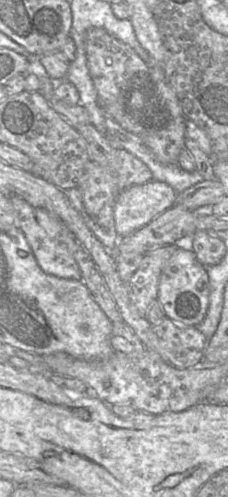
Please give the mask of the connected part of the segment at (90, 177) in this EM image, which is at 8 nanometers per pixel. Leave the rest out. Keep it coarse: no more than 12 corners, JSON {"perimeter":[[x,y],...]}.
{"perimeter":[[114,149],[106,166],[88,161],[77,188],[95,217],[133,185],[153,180],[140,159]]}

